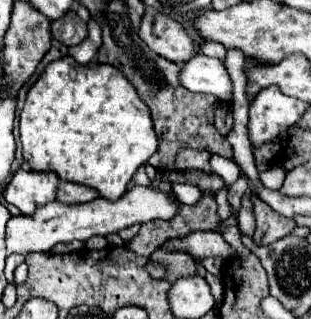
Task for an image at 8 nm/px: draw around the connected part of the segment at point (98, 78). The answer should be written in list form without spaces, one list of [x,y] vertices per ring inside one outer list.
[[[62,57],[46,65],[44,73],[30,87],[24,107],[20,111],[20,141],[24,161],[34,171],[52,171],[62,181],[92,187],[100,197],[116,201],[124,195],[126,185],[142,163],[158,149],[158,135],[152,127],[148,105],[136,95],[136,89],[112,65],[88,63],[78,65],[70,57]]]

